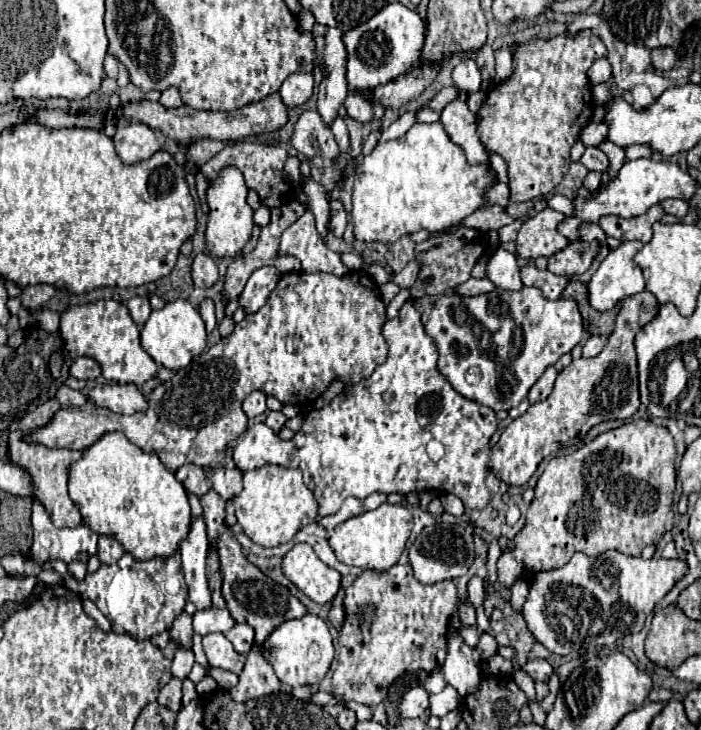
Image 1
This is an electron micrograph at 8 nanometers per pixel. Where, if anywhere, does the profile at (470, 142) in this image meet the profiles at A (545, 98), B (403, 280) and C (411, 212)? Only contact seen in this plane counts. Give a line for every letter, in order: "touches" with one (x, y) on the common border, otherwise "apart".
A: touches (479, 138)
B: apart
C: touches (460, 147)

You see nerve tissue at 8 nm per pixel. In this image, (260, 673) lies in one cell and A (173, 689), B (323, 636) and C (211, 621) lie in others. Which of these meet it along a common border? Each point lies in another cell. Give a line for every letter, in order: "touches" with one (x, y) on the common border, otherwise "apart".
A: apart
B: touches (270, 664)
C: apart

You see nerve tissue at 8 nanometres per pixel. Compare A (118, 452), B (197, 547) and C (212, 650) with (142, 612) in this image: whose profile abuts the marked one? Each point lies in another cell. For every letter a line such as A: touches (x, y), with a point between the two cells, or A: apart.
A: touches (150, 558)
B: touches (182, 574)
C: apart

